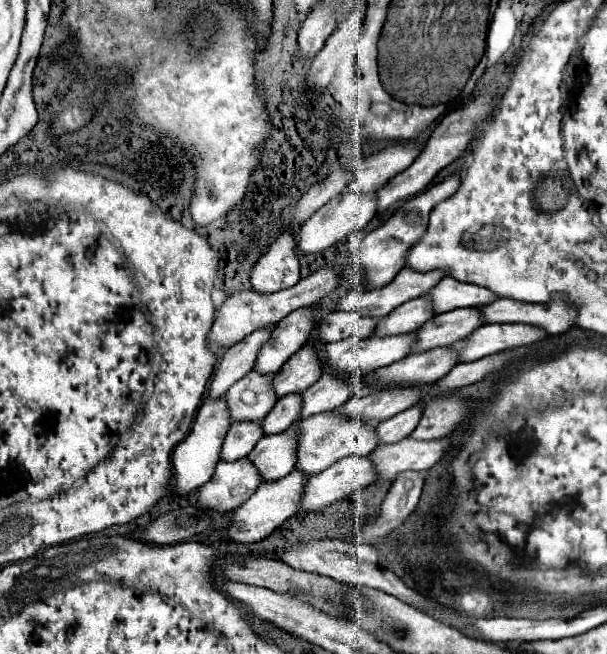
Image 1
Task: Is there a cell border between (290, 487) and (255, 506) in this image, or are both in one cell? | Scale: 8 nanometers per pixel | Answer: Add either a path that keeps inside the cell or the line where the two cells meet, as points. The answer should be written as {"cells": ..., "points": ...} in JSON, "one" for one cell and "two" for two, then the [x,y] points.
{"cells":"one","points":[[258,501]]}

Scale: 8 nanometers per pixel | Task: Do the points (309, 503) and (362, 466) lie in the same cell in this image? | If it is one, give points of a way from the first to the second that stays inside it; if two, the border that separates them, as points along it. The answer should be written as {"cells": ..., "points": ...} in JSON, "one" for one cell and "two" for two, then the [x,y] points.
{"cells":"one","points":[[342,480],[348,468]]}

